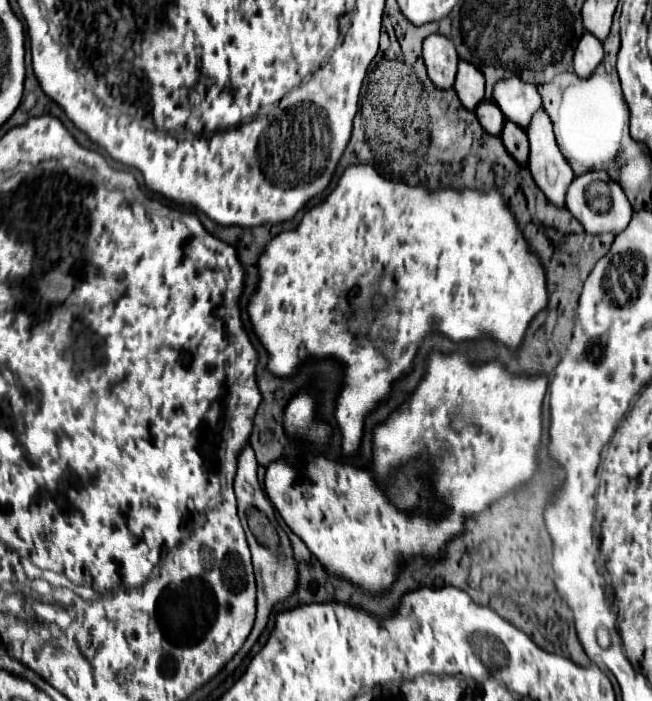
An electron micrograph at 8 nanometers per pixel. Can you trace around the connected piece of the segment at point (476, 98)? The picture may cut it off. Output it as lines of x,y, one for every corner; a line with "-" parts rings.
460,61
454,91
458,93
462,105
474,111
484,101
484,75
472,63

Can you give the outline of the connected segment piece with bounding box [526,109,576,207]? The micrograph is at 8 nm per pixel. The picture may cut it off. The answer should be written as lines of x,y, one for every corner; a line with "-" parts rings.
544,109
542,113
534,115
534,121
530,125
530,129
526,131
528,139
530,139
530,159
528,159
528,169
536,181
536,185
542,189
542,193
548,197
548,201
552,201
556,207
566,207
566,193
570,183
574,181
574,171
572,167
566,163
566,157
562,155
562,151
558,149
558,143
554,139
552,133
552,125
550,119
546,117

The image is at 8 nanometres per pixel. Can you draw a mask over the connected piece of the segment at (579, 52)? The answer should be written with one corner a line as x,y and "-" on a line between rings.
584,33
576,45
574,63
572,63
578,77
590,77
596,71
596,67
602,63
602,59
604,59
602,43
592,33

